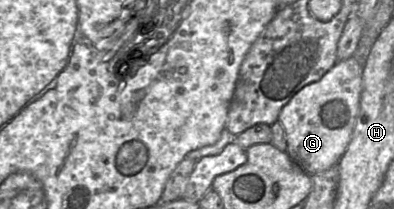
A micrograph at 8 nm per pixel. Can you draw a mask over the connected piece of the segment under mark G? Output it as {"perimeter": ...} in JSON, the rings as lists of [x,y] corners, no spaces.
{"perimeter":[[[352,56],[338,61],[320,80],[306,85],[282,108],[278,121],[285,132],[287,154],[309,175],[336,166],[344,155],[352,137],[362,92],[364,62]]]}

